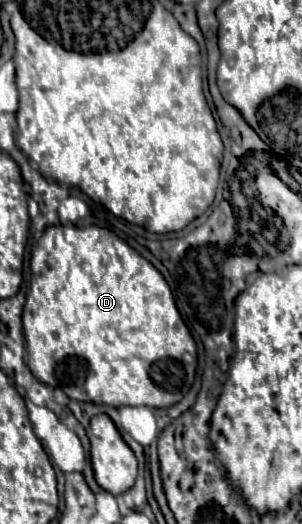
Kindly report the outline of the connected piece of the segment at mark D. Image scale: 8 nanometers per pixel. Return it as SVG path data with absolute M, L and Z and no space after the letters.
M50 225L36 247L32 249L30 259L32 269L32 281L22 313L22 325L24 325L24 339L26 339L26 363L36 379L50 387L60 387L70 399L76 401L92 401L92 403L104 403L110 407L124 407L124 405L148 405L148 407L170 407L178 403L190 389L194 375L196 375L196 343L182 321L178 307L174 303L172 291L162 277L162 273L140 253L136 253L126 241L122 241L116 233L104 227L64 227L64 225Z

